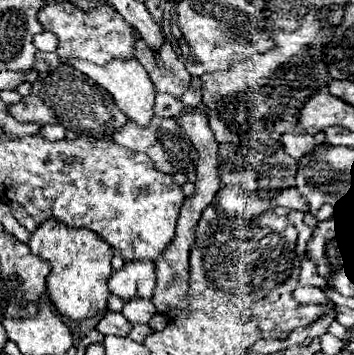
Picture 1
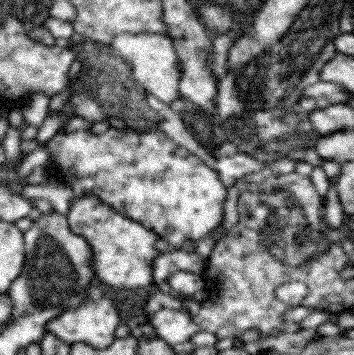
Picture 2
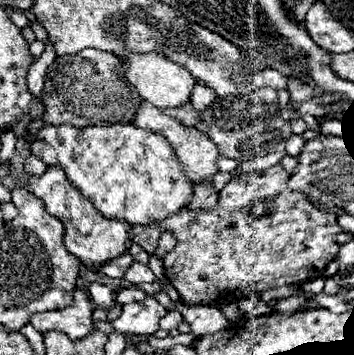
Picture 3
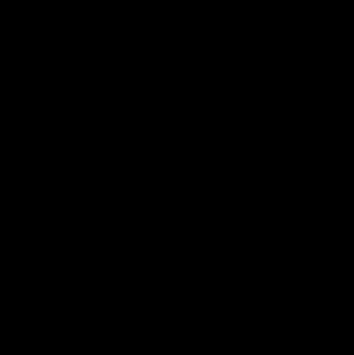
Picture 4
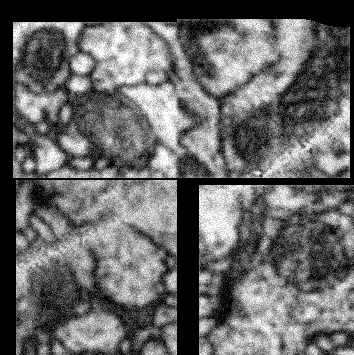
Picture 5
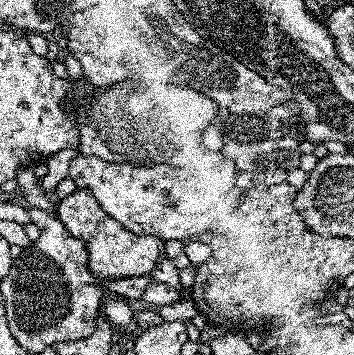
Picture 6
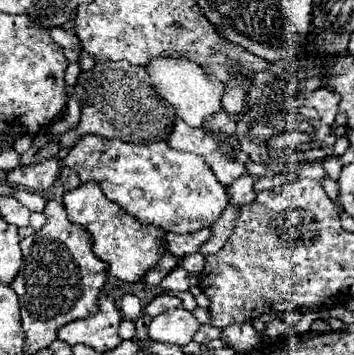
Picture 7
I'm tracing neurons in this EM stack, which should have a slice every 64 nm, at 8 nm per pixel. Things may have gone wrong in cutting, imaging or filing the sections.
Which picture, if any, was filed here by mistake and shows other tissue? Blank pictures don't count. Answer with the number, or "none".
none

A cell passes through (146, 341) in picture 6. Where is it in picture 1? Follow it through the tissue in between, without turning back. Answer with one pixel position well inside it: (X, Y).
(123, 353)

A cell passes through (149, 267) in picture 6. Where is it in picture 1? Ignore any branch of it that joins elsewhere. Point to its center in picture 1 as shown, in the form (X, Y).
(79, 276)

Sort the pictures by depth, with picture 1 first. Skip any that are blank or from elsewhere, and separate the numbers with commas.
1, 5, 2, 7, 3, 6

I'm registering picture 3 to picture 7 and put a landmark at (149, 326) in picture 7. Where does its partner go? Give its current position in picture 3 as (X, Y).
(120, 317)

